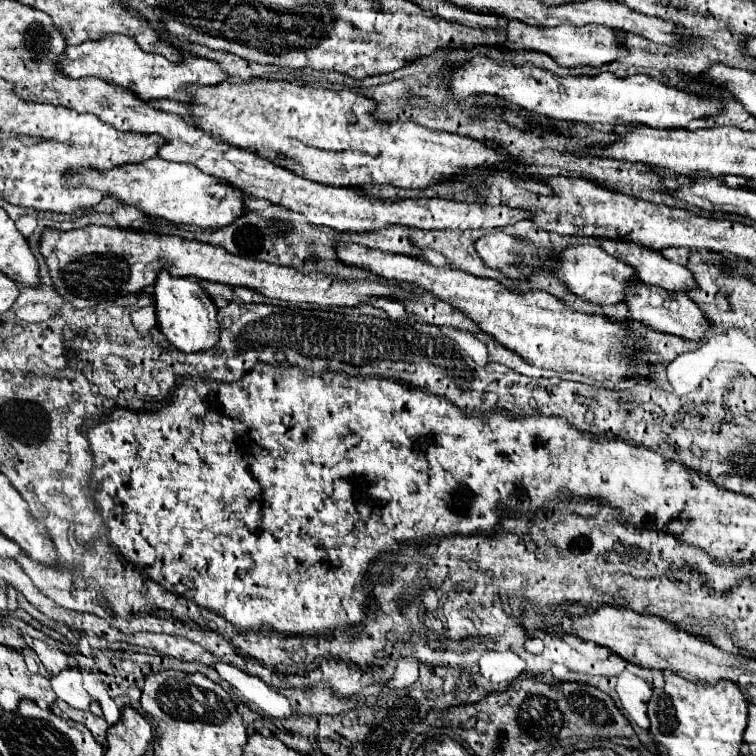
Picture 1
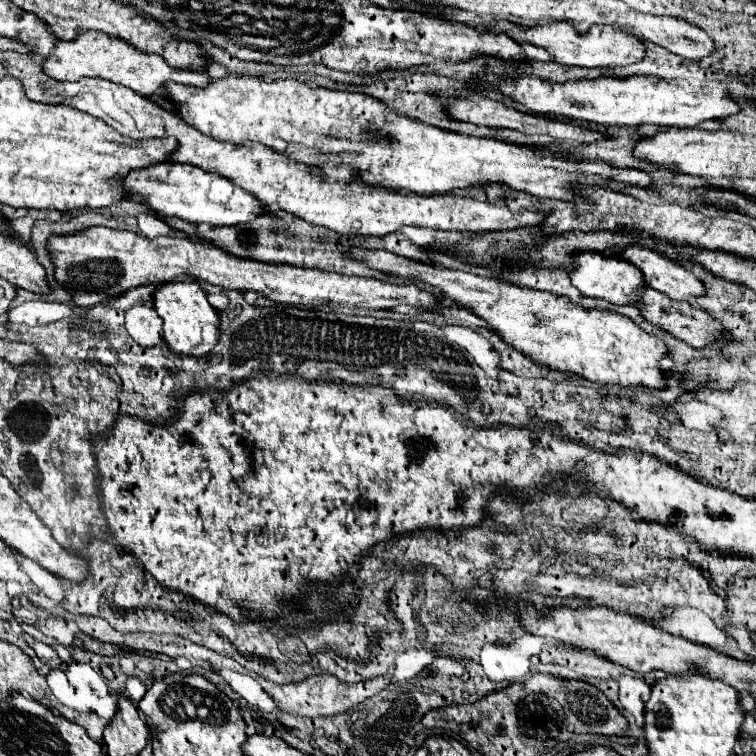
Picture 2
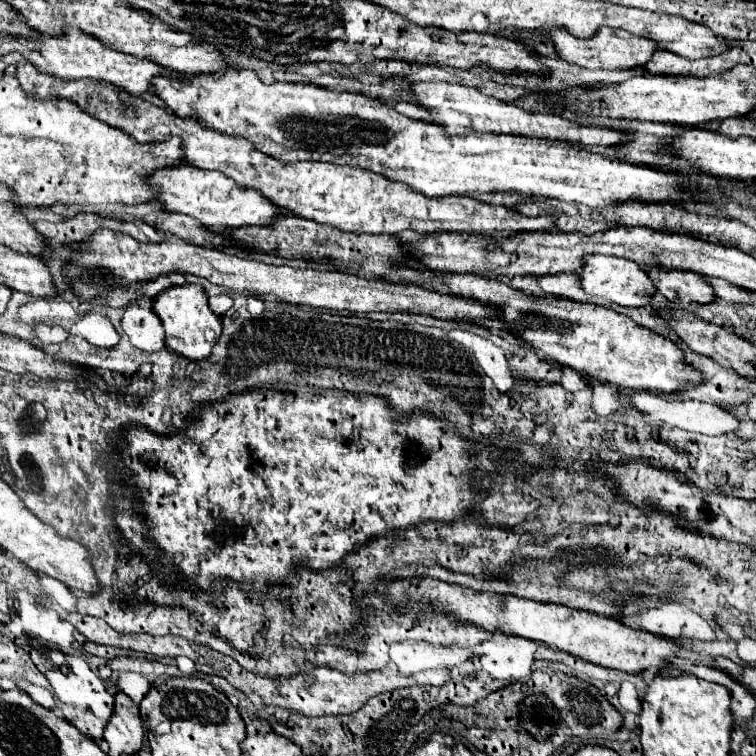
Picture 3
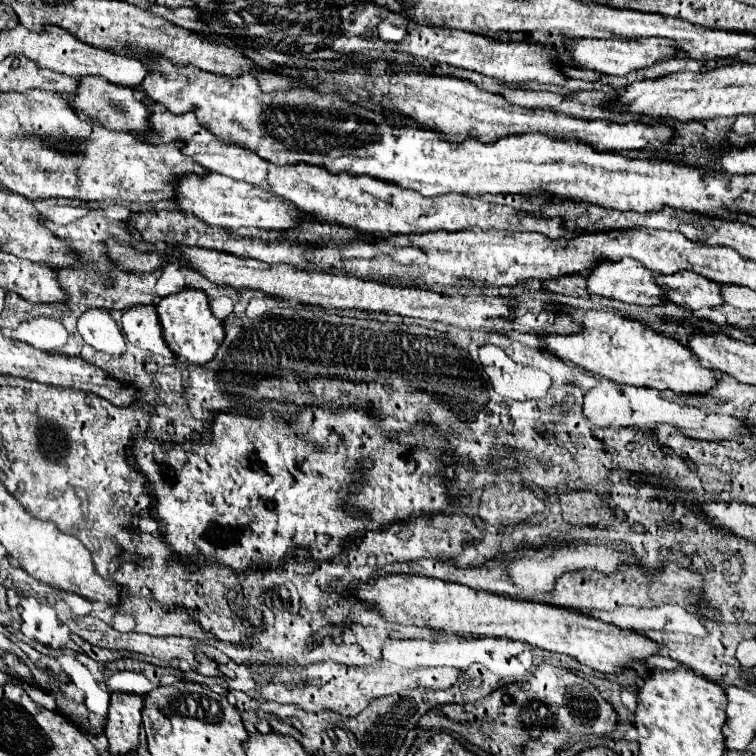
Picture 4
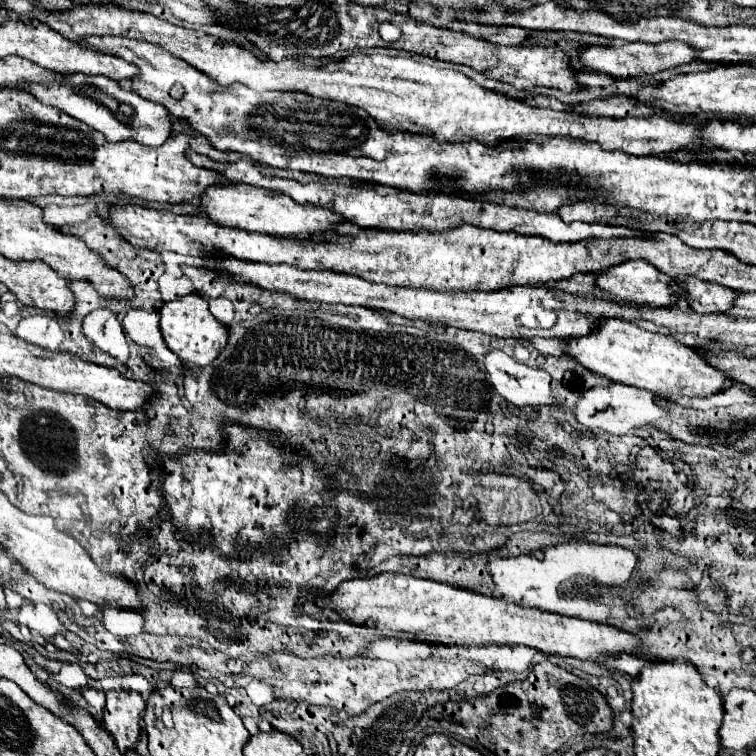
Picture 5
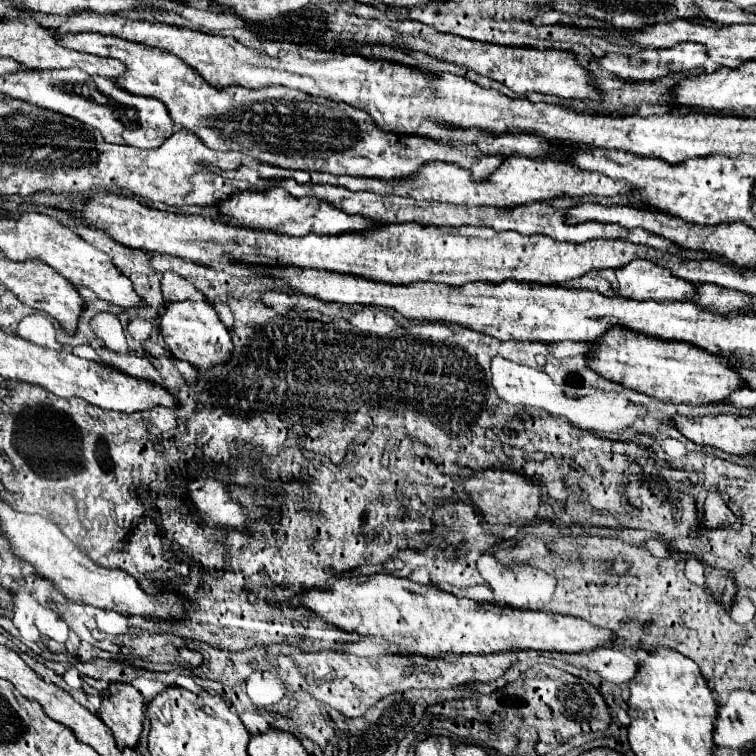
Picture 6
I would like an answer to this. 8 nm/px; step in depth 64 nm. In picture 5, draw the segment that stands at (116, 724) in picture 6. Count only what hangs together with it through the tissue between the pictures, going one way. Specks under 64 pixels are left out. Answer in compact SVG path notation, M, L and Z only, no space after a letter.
M126 690L106 692L104 728L114 738L114 744L120 752L128 752L136 746L144 708L146 702L138 692L126 692Z

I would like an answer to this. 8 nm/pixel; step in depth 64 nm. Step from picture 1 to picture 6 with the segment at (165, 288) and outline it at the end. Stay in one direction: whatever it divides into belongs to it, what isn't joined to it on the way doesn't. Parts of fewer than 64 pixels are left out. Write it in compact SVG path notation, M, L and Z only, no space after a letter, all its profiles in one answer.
M170 302L164 308L164 314L160 316L160 334L172 352L174 358L190 362L198 370L208 370L216 364L222 364L228 360L232 352L232 340L228 334L228 328L220 322L216 312L208 302Z

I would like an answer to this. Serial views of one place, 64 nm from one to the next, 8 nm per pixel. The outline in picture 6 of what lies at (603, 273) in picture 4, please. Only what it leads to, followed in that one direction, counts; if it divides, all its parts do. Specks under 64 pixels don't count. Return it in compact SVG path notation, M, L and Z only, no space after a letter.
M632 260L630 264L616 268L618 290L616 294L630 300L692 300L694 284L672 276L666 268L652 264L650 260Z

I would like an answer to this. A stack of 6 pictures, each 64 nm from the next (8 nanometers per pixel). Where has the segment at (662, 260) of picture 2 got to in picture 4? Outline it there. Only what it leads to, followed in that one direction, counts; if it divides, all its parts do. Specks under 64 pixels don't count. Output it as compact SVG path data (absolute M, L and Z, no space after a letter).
M676 272L672 276L656 276L668 300L676 304L684 304L692 310L722 306L724 300L720 296L720 284L712 284L712 280L704 280L704 276L696 276L694 272Z

